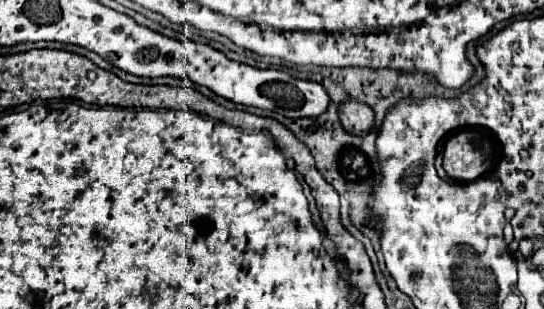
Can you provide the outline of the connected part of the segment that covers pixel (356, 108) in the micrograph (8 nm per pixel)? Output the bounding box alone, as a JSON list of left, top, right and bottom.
[340,98,374,134]

